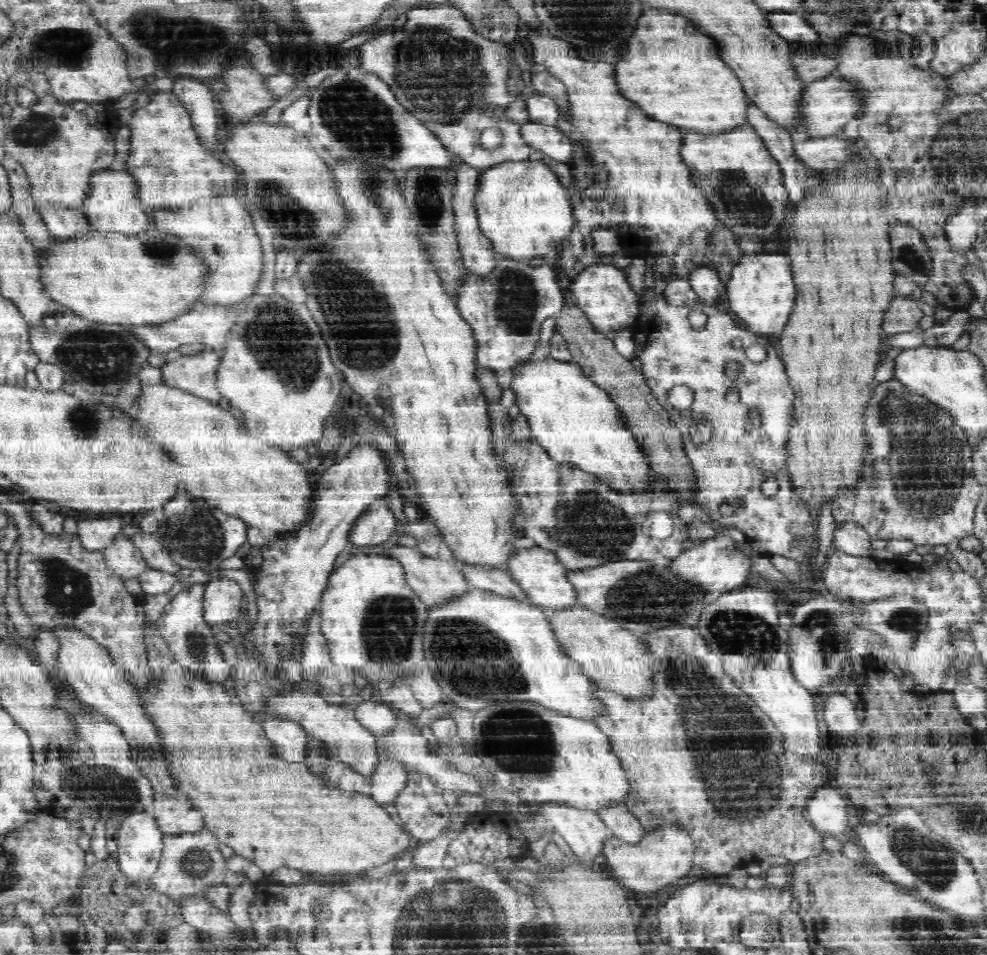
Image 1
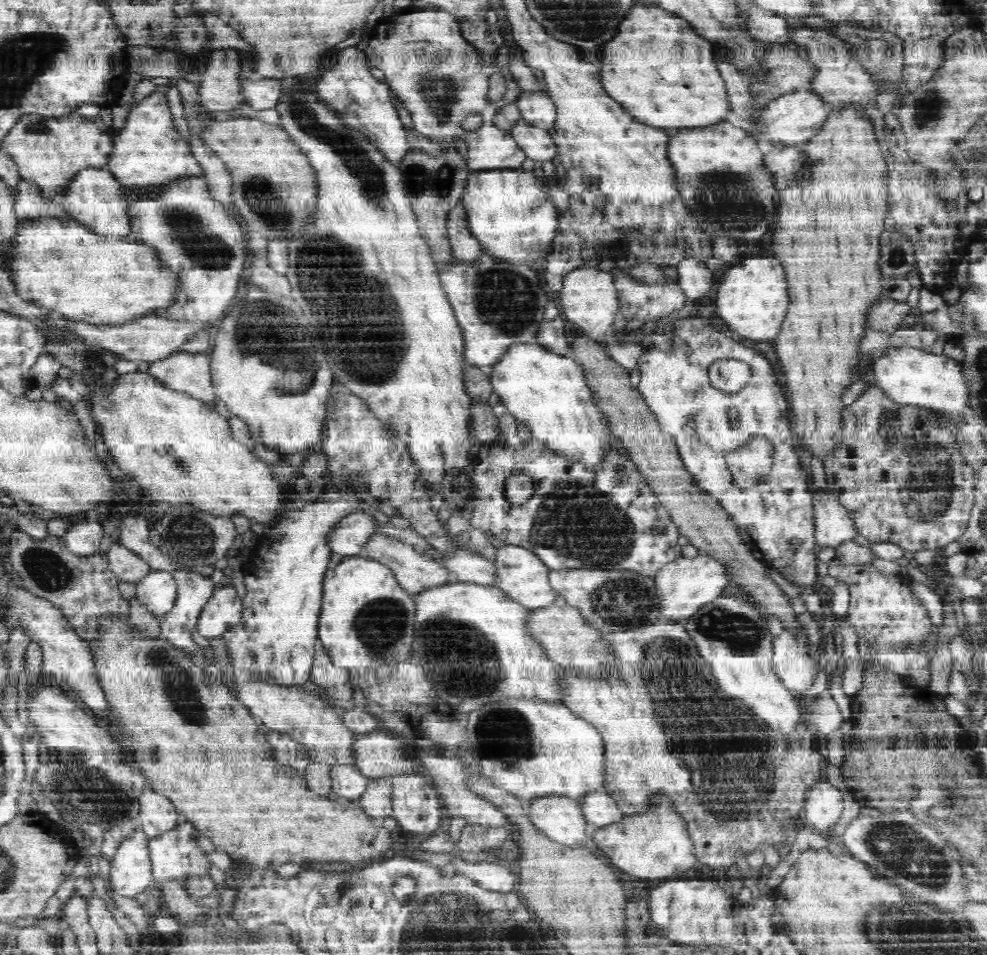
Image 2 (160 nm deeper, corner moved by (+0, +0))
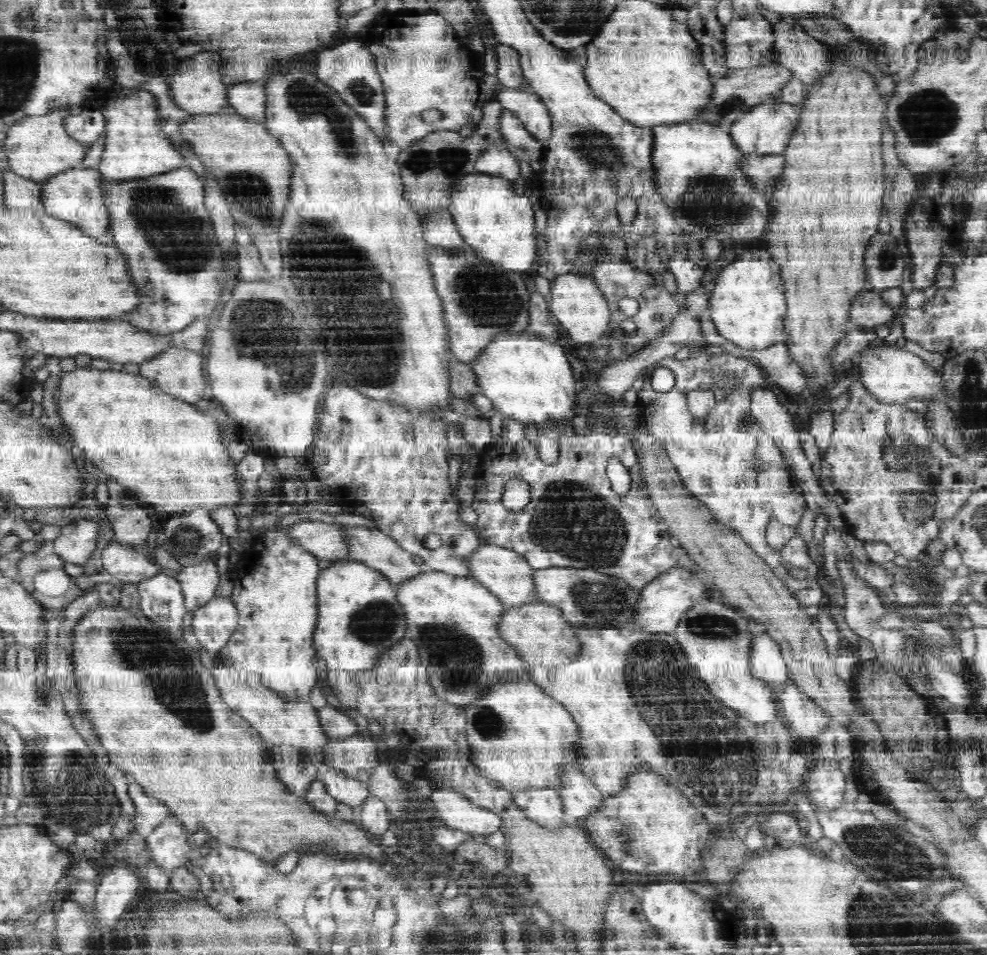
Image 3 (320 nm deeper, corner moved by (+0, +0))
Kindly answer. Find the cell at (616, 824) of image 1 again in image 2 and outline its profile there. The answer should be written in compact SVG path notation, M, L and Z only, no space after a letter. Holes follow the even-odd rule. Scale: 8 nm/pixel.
M604 790L590 793L589 797L580 803L582 810L585 811L585 817L596 828L611 827L626 818L618 803Z

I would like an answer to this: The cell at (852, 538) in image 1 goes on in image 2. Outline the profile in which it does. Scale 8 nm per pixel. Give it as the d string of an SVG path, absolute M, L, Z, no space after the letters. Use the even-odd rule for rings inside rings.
M811 478L809 485L813 495L813 503L816 507L816 542L826 548L840 548L846 542L854 541L858 536L854 520L834 500L834 495L829 492L823 493L812 486Z

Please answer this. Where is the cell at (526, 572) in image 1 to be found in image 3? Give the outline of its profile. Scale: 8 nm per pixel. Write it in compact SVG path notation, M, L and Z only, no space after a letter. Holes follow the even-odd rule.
M482 544L470 563L472 563L473 570L476 571L473 577L488 590L497 594L509 609L540 603L535 577L536 570L525 555L505 546Z

